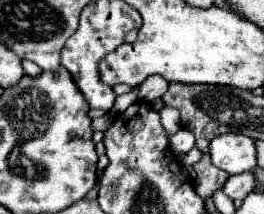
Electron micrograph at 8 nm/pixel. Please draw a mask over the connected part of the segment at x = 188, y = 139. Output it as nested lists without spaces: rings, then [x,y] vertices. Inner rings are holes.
[[[180,128],[180,130],[172,136],[170,146],[172,146],[174,150],[178,150],[178,152],[188,152],[188,150],[194,146],[194,134],[192,134],[190,130],[186,130],[186,128]]]

